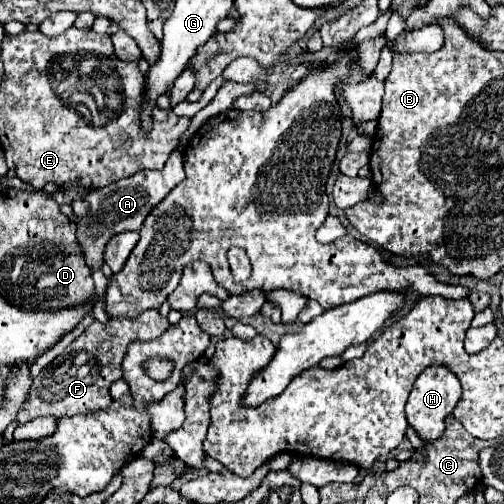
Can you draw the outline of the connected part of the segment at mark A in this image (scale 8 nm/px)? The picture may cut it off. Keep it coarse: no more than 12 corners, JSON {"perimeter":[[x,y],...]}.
{"perimeter":[[182,150],[84,196],[76,240],[92,270],[184,180]]}

